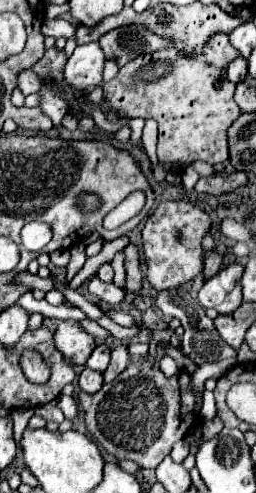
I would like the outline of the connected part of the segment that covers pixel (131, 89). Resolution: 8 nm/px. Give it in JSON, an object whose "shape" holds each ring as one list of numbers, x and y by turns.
{"shape":[[168,47,162,51,146,53,126,63,120,73,104,83,104,99,100,109,116,113,120,119,154,119,158,123,158,159,160,163,174,163,188,167,194,161,206,161,210,165,224,163,228,159,226,131,234,119,240,117,240,107,234,101,234,83,226,79,224,69,216,69,192,55,184,55,184,47]]}

